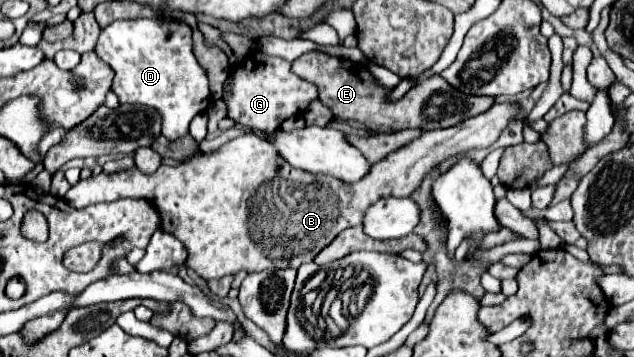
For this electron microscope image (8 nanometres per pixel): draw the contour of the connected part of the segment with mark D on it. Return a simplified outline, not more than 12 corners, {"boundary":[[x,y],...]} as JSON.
{"boundary":[[117,21],[95,53],[121,103],[179,139],[209,79],[181,21]]}

